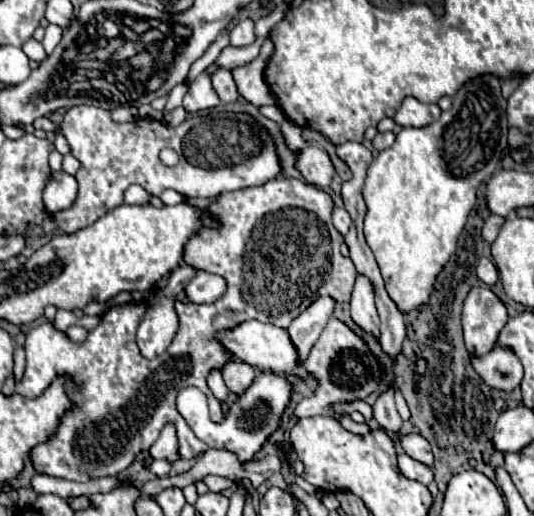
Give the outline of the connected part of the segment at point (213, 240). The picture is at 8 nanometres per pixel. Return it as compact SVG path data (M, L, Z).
M274 178L258 188L242 188L236 192L226 192L226 194L220 194L208 206L204 206L202 212L218 220L222 226L220 228L202 226L198 232L194 232L194 238L186 242L184 262L198 270L214 272L226 278L228 292L226 296L222 296L220 300L212 304L190 302L184 304L177 300L175 309L180 320L178 334L174 336L166 352L154 360L140 356L140 350L136 348L136 328L150 306L148 302L140 302L140 304L130 302L124 306L110 308L100 318L100 324L88 332L88 338L82 344L70 342L64 332L58 332L52 326L52 322L32 328L24 342L24 352L28 350L26 354L28 372L24 372L22 382L16 384L16 392L28 398L38 398L40 394L44 394L50 382L62 376L66 396L74 404L74 408L62 414L58 430L50 434L46 442L30 450L30 462L36 468L36 472L42 472L54 478L66 478L72 482L88 482L92 478L120 474L138 458L138 452L148 452L148 448L158 440L166 424L172 424L176 428L180 458L190 460L204 454L208 446L194 436L190 426L178 414L174 398L182 388L198 386L208 396L212 422L222 422L224 414L222 414L220 402L214 398L214 394L210 392L206 384L206 376L210 374L210 370L222 370L222 366L230 360L228 352L224 352L224 346L218 344L218 334L246 320L258 320L258 322L274 324L278 328L288 328L296 316L300 316L316 298L324 294L332 296L338 302L350 302L356 268L350 258L344 258L340 254L340 244L344 238L332 226L332 210L334 210L334 202L328 192L296 178Z

